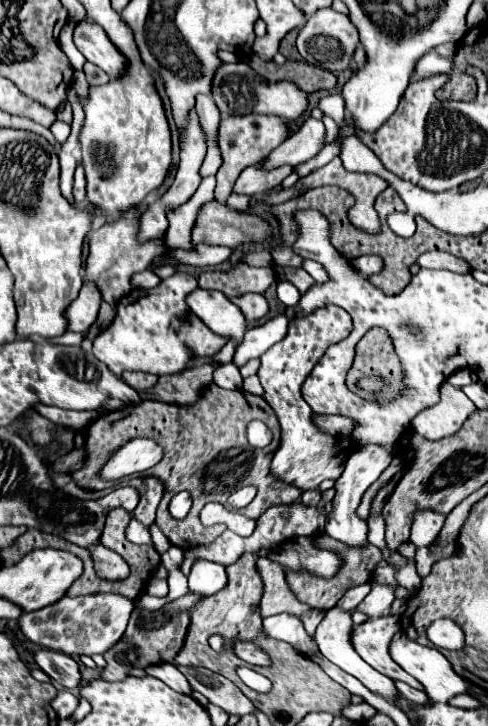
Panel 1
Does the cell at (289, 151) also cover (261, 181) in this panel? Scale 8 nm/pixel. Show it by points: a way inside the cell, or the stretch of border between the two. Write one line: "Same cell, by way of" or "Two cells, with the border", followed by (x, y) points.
Two cells, with the border (261, 163), (261, 167), (265, 169), (265, 171), (281, 168), (285, 165), (291, 166), (293, 168)

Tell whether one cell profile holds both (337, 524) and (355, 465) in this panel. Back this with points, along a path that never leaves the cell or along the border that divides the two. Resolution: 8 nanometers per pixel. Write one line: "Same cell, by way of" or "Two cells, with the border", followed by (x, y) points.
Same cell, by way of (335, 527), (341, 530), (343, 517), (349, 484)

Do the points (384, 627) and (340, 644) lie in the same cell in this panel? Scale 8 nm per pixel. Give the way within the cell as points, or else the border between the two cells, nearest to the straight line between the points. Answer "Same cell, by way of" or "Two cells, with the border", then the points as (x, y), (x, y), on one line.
Two cells, with the border (353, 625), (350, 640), (358, 656), (366, 664), (374, 668), (374, 670), (395, 682)

